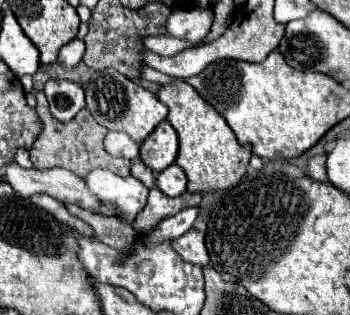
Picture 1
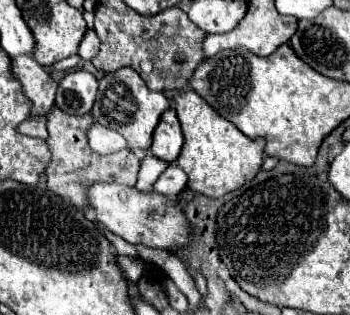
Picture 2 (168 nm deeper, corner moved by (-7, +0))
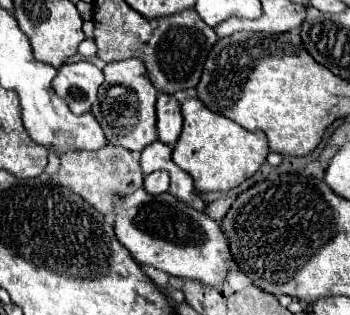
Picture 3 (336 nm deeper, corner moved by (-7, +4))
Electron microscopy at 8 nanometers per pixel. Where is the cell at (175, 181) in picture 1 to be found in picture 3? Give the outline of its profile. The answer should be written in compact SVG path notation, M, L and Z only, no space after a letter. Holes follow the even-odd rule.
M155 171L155 173L151 173L151 175L145 177L143 187L145 187L149 193L159 195L159 193L165 193L165 191L169 189L169 183L171 183L169 173L165 173L165 171Z

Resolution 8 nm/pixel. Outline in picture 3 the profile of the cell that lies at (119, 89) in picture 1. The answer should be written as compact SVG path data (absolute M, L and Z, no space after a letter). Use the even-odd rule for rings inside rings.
M125 59L109 63L103 69L105 81L99 87L99 97L91 109L99 125L103 127L111 145L125 147L129 151L141 151L157 141L155 129L155 101L157 89L145 75L145 65L139 59Z

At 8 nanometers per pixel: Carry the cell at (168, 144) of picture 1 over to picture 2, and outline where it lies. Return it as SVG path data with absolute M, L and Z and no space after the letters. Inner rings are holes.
M167 109L159 119L159 125L155 127L151 153L163 161L173 163L181 153L181 145L183 145L181 123L175 115L175 109Z

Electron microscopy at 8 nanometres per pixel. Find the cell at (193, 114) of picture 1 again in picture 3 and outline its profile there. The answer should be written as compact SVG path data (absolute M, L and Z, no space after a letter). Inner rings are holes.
M197 97L181 103L183 133L173 149L173 163L189 173L199 193L227 191L241 185L245 179L255 175L265 163L269 145L263 131L247 131L231 119L209 111Z

